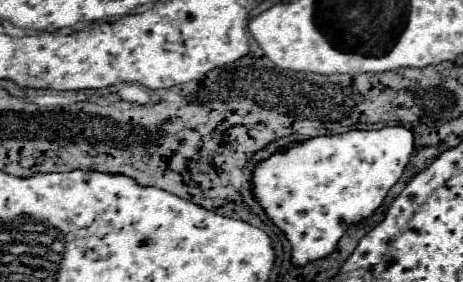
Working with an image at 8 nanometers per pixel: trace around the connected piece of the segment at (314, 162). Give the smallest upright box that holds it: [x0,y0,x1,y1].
[252,126,414,266]

